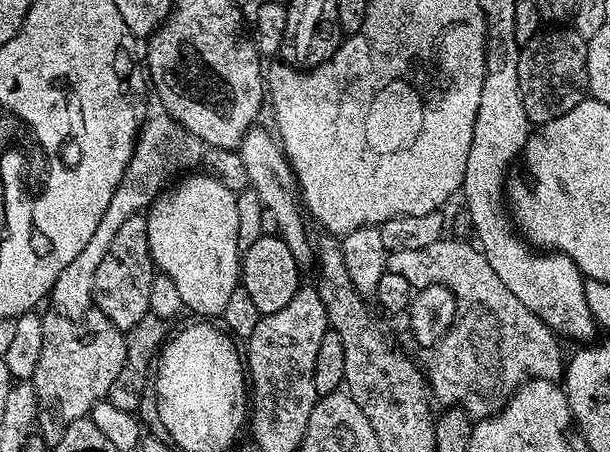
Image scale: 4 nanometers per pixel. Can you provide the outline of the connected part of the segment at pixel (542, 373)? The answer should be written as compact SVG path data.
M440 239L416 250L388 252L387 272L401 275L415 291L434 285L449 287L449 291L453 291L455 318L449 331L434 346L431 370L428 368L425 373L429 393L438 404L440 401L440 406L464 409L473 419L494 417L515 396L523 382L558 382L565 373L565 353L563 357L559 350L560 338L551 332L544 321L537 319L537 315L533 315L533 311L529 311L529 307L525 307L525 303L521 303L521 299L517 299L517 295L513 295L513 291L505 287L505 283L501 283L497 271L489 267L489 259L482 249L470 240L447 240Z

